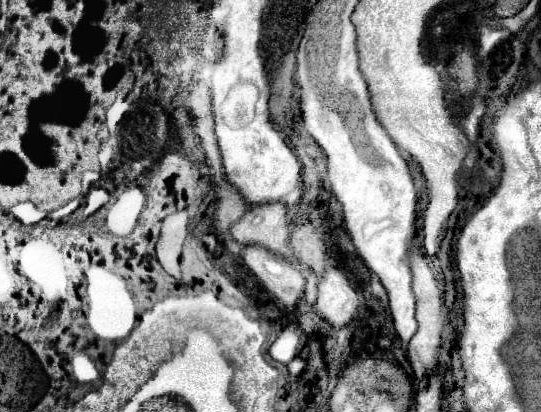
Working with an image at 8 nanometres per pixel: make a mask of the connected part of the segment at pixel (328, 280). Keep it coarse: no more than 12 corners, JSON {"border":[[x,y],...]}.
{"border":[[328,268],[318,284],[316,314],[344,328],[358,294],[346,276]]}

